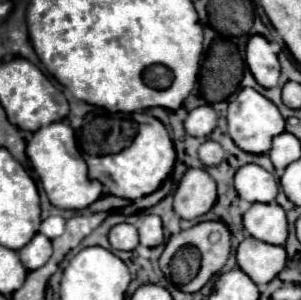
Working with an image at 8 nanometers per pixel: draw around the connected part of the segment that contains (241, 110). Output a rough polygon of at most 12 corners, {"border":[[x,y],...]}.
{"border":[[253,88],[231,96],[227,132],[245,152],[267,154],[285,130],[277,106]]}

